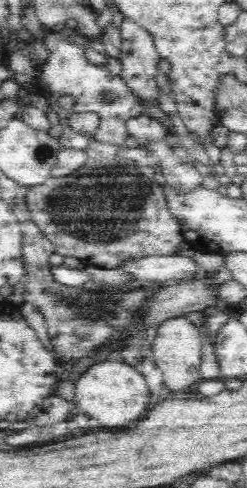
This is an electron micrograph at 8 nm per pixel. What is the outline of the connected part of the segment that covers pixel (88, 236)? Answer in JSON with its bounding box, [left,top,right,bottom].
[28,159,186,269]

